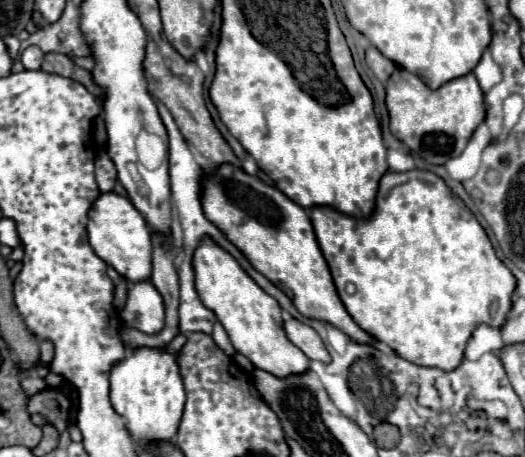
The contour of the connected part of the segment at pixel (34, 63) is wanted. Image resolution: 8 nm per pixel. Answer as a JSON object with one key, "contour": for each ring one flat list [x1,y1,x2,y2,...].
{"contour":[[29,46,23,56,21,56,21,62,27,70,39,70,41,68,41,62,43,62,43,52,35,46]]}

